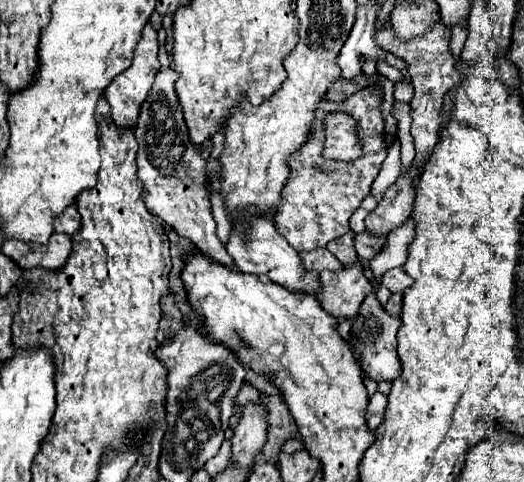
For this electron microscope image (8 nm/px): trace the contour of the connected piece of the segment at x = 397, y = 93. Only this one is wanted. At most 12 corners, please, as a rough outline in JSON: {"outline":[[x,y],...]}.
{"outline":[[396,83],[394,97],[398,101],[412,101],[412,87]]}

